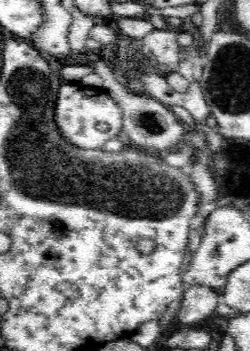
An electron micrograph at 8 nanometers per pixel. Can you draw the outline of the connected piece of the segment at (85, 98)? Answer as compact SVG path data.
M67 82L59 87L54 120L67 143L85 150L102 148L108 141L117 139L122 131L119 103L113 100L107 90L85 88L80 82Z

